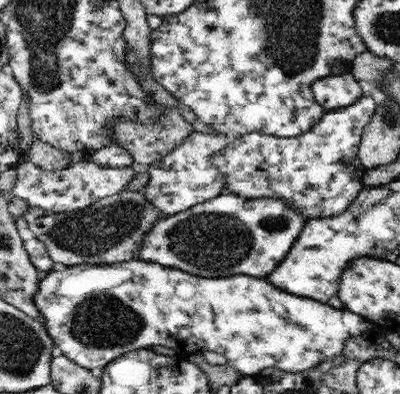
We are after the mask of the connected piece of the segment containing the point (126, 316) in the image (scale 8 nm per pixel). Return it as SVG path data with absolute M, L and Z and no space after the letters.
M137 258L108 265L77 264L51 269L40 280L40 288L32 299L56 346L66 357L90 371L99 366L104 368L125 353L149 346L173 348L173 342L183 344L191 336L191 344L205 342L205 350L223 354L227 364L243 376L253 377L269 367L297 373L335 358L342 354L346 340L375 329L371 321L357 313L283 292L266 278L247 275L209 278Z

